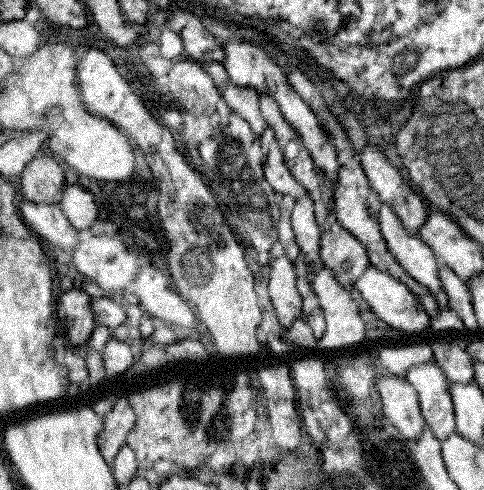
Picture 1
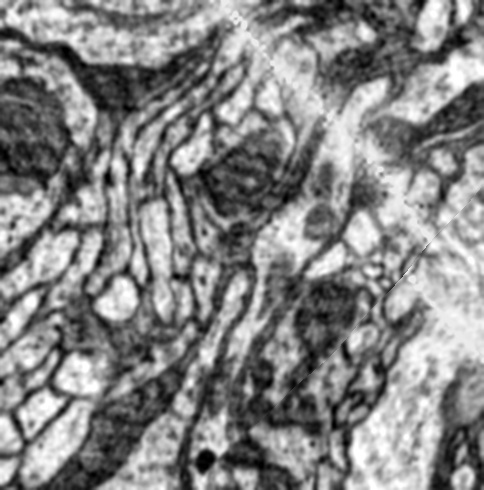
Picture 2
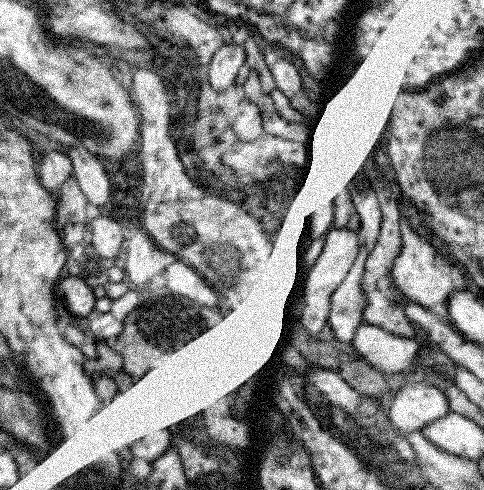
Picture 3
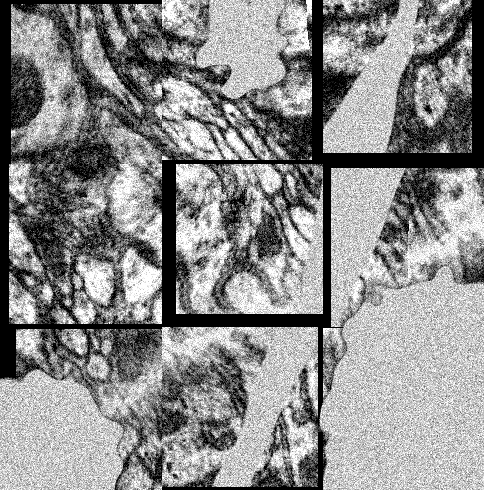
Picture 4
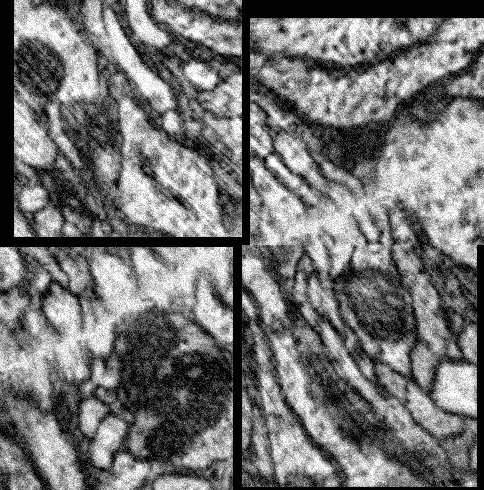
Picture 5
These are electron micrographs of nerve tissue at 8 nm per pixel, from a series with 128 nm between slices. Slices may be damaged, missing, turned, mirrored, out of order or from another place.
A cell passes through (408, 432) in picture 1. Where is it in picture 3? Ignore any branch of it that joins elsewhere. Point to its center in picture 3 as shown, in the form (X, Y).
(458, 477)

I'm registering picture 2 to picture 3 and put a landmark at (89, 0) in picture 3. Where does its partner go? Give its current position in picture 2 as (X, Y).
(414, 26)

